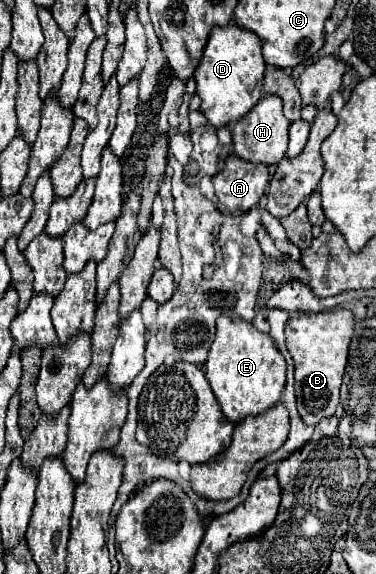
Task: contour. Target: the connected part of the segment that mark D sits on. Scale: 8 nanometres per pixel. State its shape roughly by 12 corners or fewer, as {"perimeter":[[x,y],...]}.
{"perimeter":[[213,28],[193,76],[221,128],[261,98],[257,34]]}

